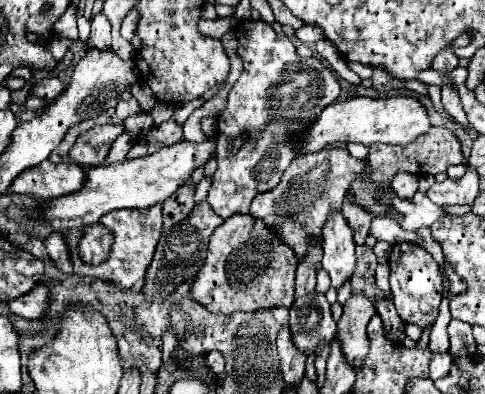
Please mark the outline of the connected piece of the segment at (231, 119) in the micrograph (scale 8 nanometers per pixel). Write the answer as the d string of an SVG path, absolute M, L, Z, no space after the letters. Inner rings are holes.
M254 19L238 21L234 33L238 39L238 55L244 61L244 73L230 89L226 109L218 119L218 169L206 197L208 205L222 219L236 213L248 213L256 193L264 193L278 185L284 169L296 157L296 153L288 153L284 141L276 141L272 133L284 133L284 129L308 125L324 105L334 103L340 95L340 83L334 79L328 63L316 57L290 57L290 53L284 51L284 37L274 37L278 33L268 23ZM236 133L248 133L252 141L248 141L244 149L228 153L228 141L230 137L236 137Z

